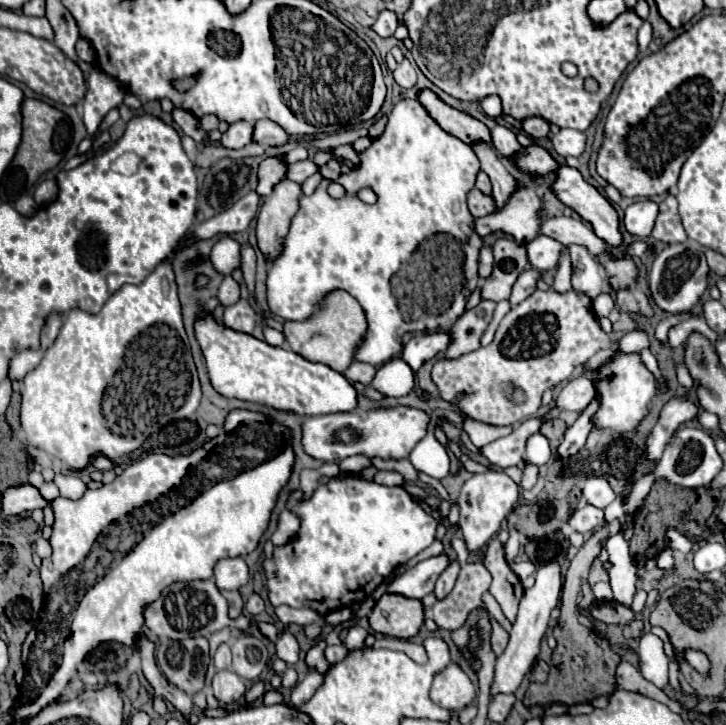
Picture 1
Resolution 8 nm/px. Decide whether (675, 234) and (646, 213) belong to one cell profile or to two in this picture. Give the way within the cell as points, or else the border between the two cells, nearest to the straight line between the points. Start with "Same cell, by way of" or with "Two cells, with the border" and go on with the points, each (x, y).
Two cells, with the border (650, 240), (650, 235), (653, 231), (655, 220), (658, 216), (658, 205)

